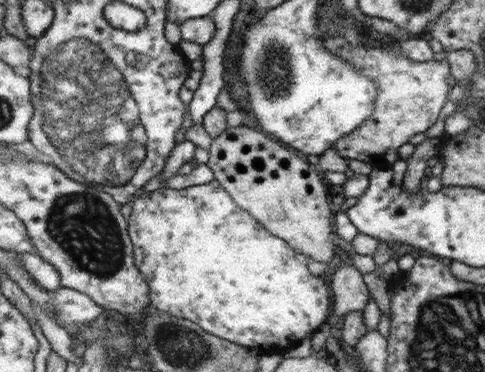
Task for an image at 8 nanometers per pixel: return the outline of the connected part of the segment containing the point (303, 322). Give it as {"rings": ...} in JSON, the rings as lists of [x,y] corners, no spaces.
{"rings":[[[211,181],[209,184],[193,185],[186,189],[168,189],[161,187],[158,190],[148,192],[143,196],[136,198],[133,202],[132,214],[129,219],[129,233],[130,238],[134,243],[135,249],[135,263],[138,271],[144,275],[144,279],[148,279],[146,283],[151,287],[151,303],[153,308],[164,311],[194,322],[196,325],[203,327],[211,335],[216,335],[221,339],[228,339],[232,343],[250,347],[252,349],[259,349],[264,351],[286,351],[293,347],[308,335],[314,333],[314,327],[320,327],[324,321],[328,319],[332,311],[332,289],[328,289],[328,281],[324,281],[327,275],[314,276],[308,271],[308,263],[312,258],[308,258],[300,251],[296,251],[286,240],[270,234],[254,216],[248,214],[246,210],[242,210],[230,192],[225,190],[225,187],[218,181]]]}

